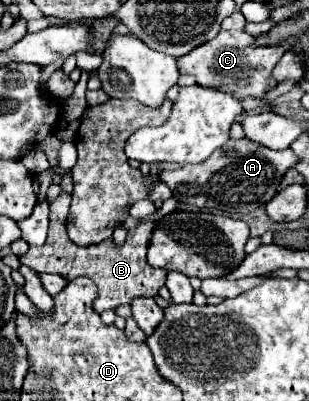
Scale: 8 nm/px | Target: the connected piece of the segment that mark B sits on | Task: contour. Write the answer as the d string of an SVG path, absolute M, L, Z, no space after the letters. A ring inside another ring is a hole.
M61 191L57 199L49 203L51 215L49 215L49 235L47 241L39 247L29 247L25 255L21 255L21 265L31 267L39 273L57 273L67 281L73 281L77 277L89 277L97 285L97 299L93 301L93 309L97 313L105 309L115 309L121 303L131 303L135 297L153 297L165 285L167 271L159 271L147 263L147 247L151 241L151 235L155 231L155 219L137 221L133 217L127 217L123 227L127 229L127 239L119 247L113 239L105 239L99 245L75 245L67 237L67 215L69 215L69 203L71 193Z

